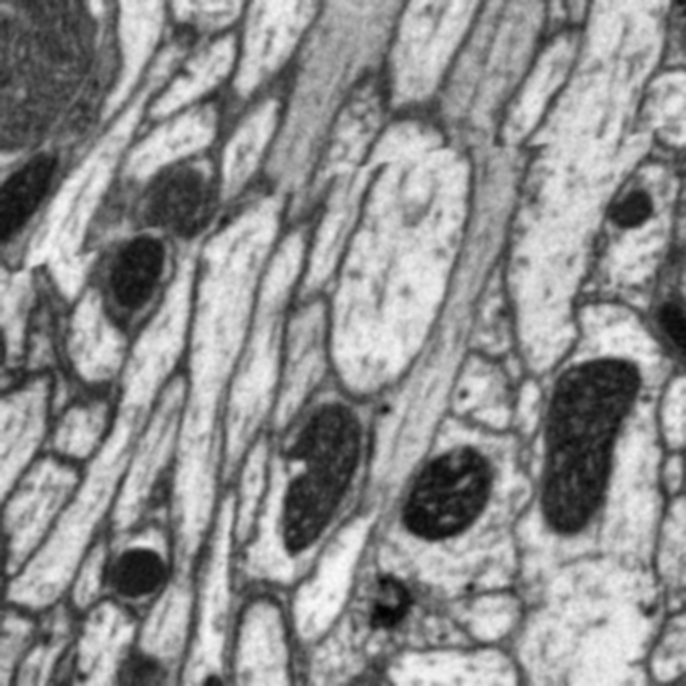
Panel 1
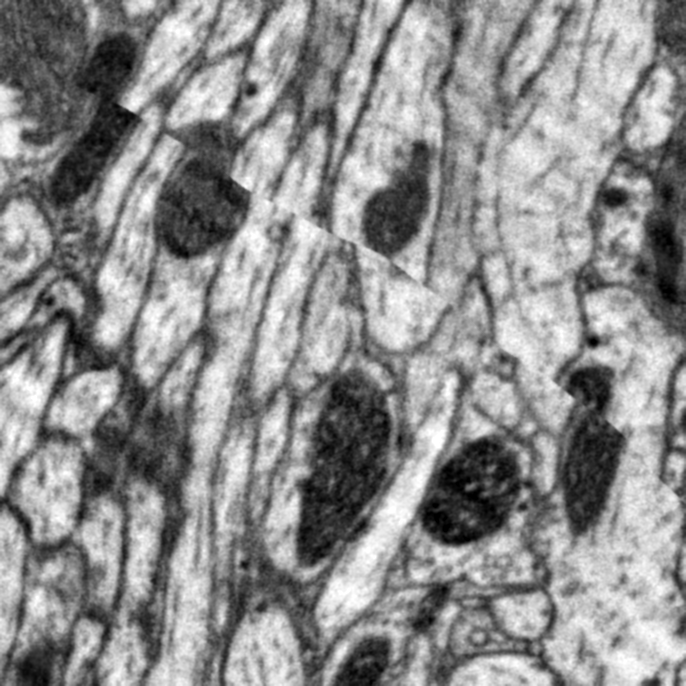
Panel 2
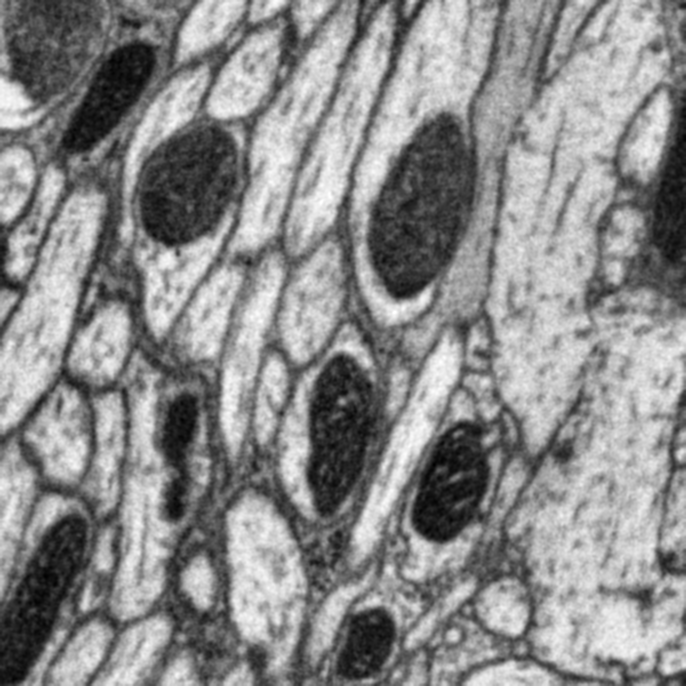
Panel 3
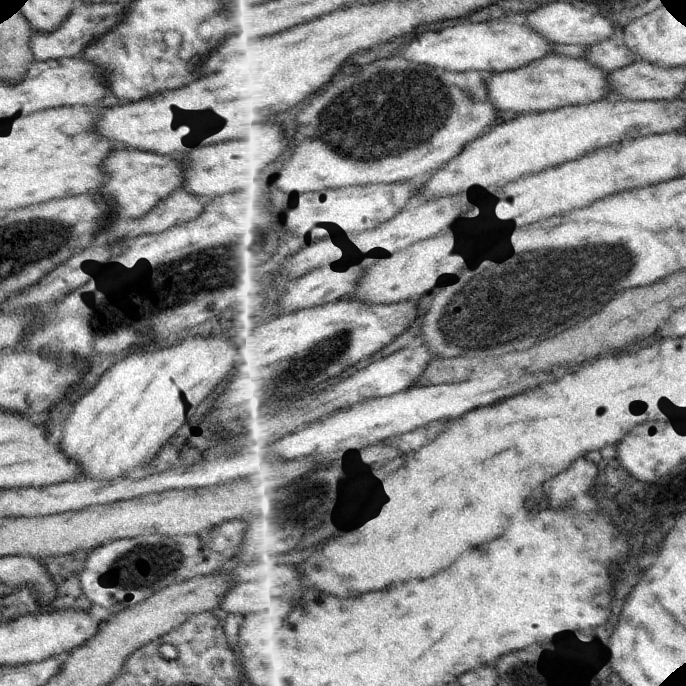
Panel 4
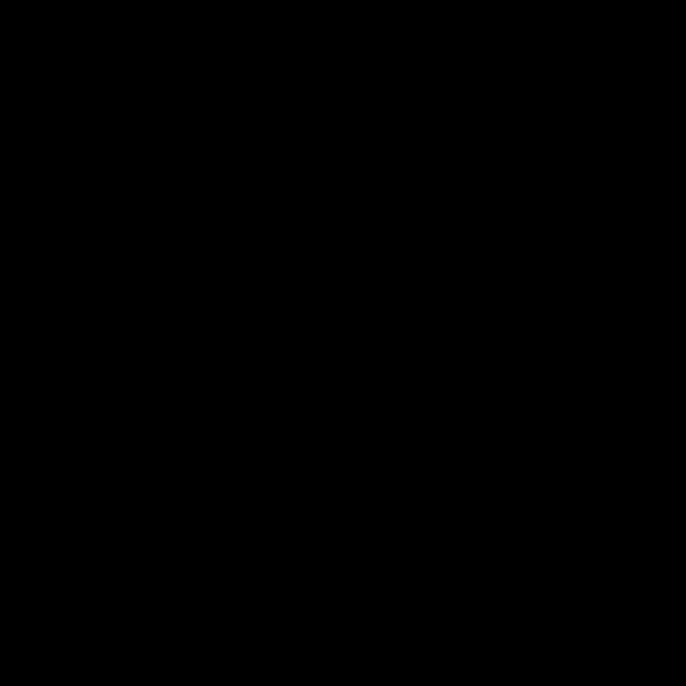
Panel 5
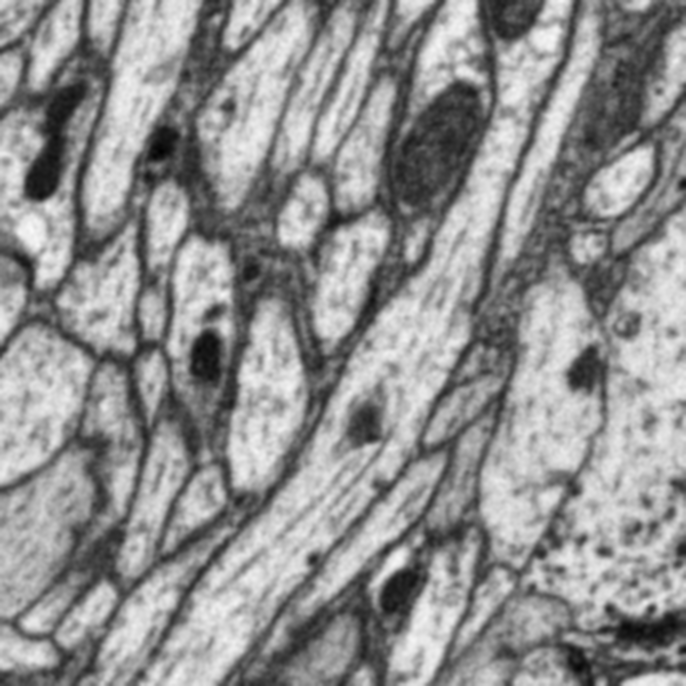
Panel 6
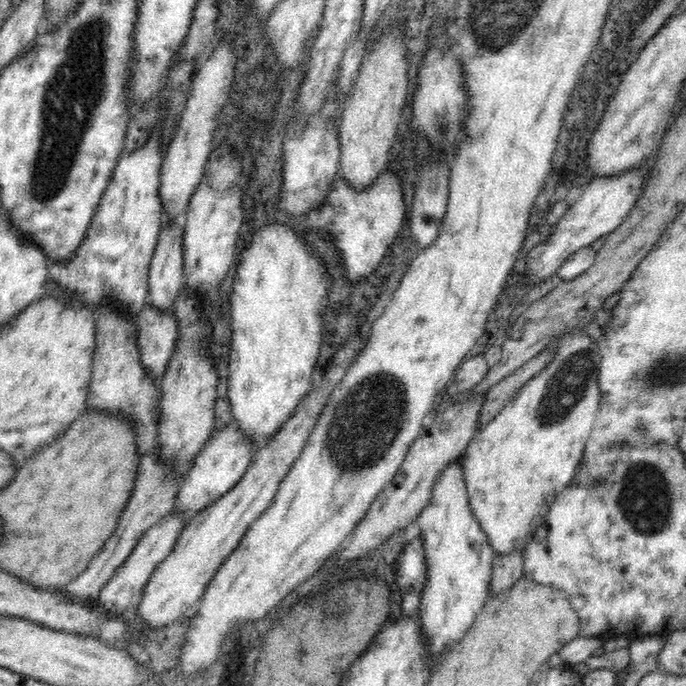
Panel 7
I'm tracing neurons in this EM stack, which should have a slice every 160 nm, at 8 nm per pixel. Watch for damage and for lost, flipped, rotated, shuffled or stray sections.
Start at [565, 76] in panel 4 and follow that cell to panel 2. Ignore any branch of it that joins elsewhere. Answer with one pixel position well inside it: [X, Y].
[210, 96]

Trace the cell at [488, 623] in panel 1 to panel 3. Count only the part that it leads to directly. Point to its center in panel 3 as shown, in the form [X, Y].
[504, 608]

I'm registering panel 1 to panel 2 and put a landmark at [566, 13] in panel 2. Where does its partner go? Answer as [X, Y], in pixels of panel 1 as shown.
[586, 25]

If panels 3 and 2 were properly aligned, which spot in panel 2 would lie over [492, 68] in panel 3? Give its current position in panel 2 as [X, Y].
[473, 55]

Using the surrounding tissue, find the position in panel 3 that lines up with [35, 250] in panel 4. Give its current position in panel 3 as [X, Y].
[78, 528]

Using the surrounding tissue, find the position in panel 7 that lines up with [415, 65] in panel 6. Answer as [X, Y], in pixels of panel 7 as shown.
[400, 68]

